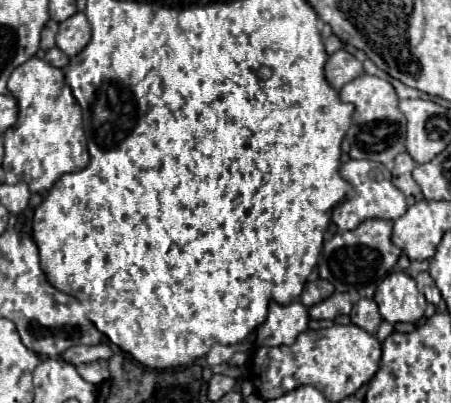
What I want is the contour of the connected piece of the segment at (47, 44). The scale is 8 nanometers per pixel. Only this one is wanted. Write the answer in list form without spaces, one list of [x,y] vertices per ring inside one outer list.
[[[51,19],[51,21],[47,21],[47,25],[43,27],[43,33],[41,33],[41,47],[43,47],[43,49],[55,47],[55,35],[57,35],[57,23]]]

